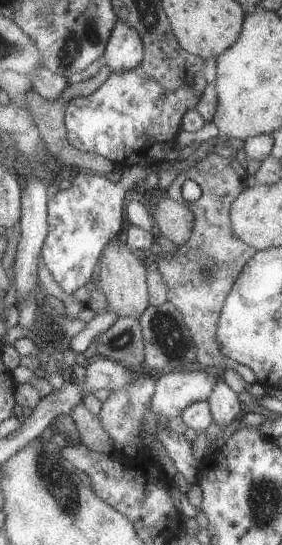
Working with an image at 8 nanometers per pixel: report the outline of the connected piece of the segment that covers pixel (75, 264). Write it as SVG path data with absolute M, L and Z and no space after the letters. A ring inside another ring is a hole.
M160 163L151 167L131 165L122 167L118 183L111 183L104 175L91 171L75 171L70 175L71 185L59 190L46 204L47 234L40 250L40 259L63 293L72 295L81 287L90 286L93 267L99 262L103 247L121 229L123 223L124 196L134 184L144 184L147 175L158 179L158 187L164 191L175 180L180 164L173 170L159 169Z

